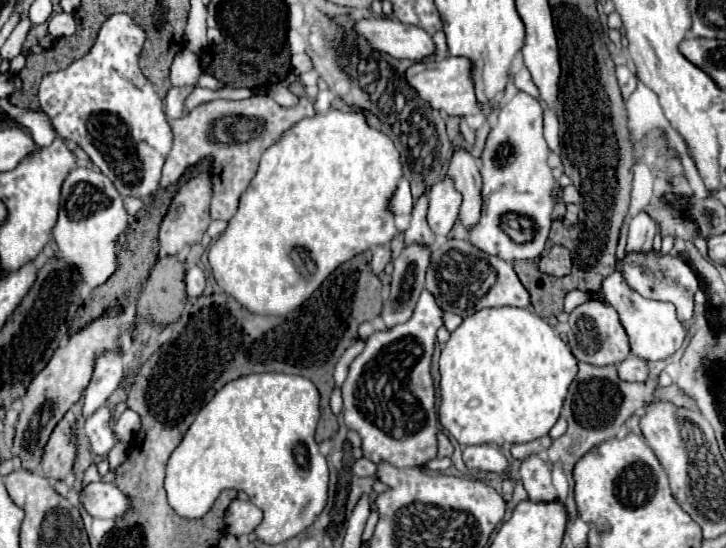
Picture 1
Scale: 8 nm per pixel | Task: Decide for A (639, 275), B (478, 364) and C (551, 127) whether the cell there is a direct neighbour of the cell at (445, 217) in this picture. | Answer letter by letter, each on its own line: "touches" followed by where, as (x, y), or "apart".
A: apart
B: apart
C: apart

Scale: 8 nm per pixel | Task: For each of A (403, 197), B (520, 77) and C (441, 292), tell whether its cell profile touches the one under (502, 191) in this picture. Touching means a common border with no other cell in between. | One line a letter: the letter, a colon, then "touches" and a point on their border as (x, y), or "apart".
A: apart
B: touches (526, 92)
C: touches (489, 253)

